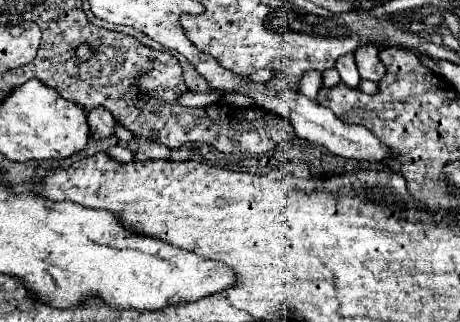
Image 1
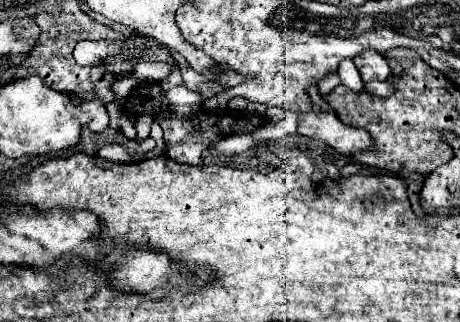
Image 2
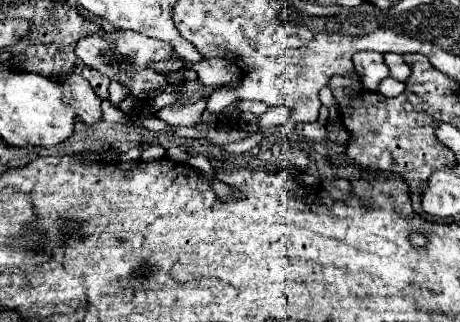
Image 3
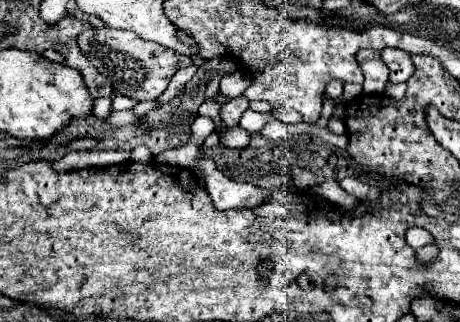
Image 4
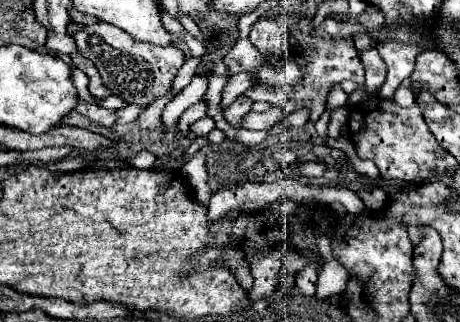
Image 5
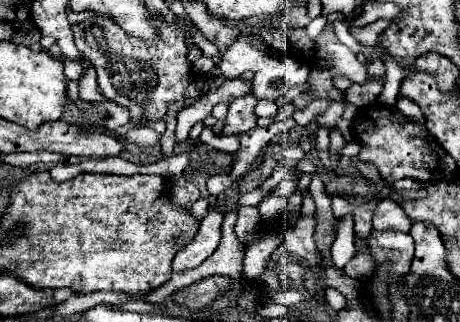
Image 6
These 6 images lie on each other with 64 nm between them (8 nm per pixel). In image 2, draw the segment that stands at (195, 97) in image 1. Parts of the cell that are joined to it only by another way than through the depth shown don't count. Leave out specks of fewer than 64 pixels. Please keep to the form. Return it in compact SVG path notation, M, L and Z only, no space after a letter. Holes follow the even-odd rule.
M176 86L170 88L166 94L168 104L184 104L184 106L202 106L204 104L204 96L200 92L192 92L186 86Z

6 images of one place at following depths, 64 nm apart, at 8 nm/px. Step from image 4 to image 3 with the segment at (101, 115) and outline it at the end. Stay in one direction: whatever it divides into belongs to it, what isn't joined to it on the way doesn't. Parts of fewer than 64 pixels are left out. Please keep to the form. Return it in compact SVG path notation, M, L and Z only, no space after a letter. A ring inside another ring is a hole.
M108 99L102 100L101 109L103 112L102 119L104 121L119 123L124 126L130 125L130 123L127 122L126 114L118 108L114 108Z

